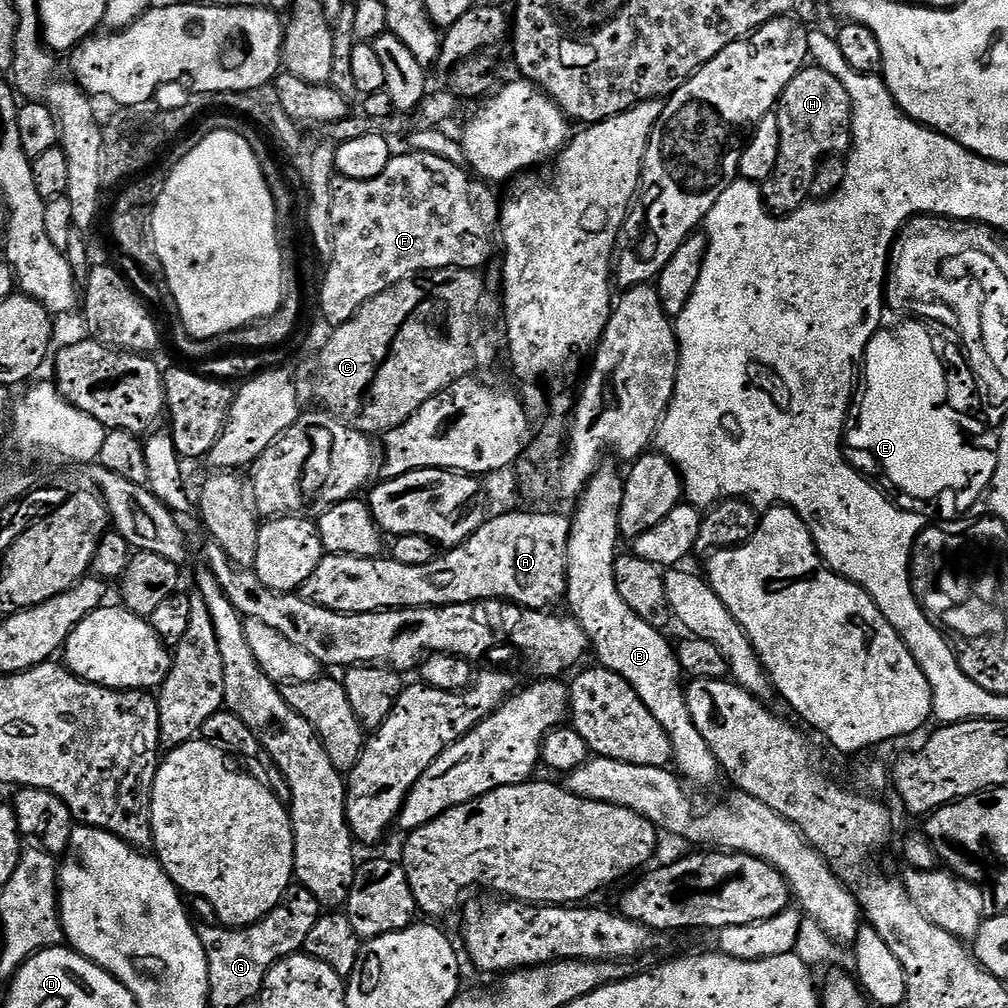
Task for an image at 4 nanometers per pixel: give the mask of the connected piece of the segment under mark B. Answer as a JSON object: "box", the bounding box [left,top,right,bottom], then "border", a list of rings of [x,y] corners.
{"box":[566,466,722,785],"border":[[[601,466],[596,473],[588,479],[583,492],[575,501],[576,513],[571,513],[572,529],[568,539],[568,590],[566,604],[569,604],[571,615],[576,617],[582,630],[588,635],[591,651],[596,652],[599,667],[618,674],[642,698],[642,706],[654,714],[658,726],[666,730],[666,738],[670,738],[672,747],[672,764],[675,771],[689,785],[712,784],[721,779],[722,769],[710,746],[706,746],[706,738],[698,734],[698,726],[694,726],[694,718],[690,718],[690,706],[686,702],[684,689],[685,681],[682,679],[680,663],[676,657],[673,641],[664,637],[665,633],[659,628],[650,626],[650,622],[642,622],[626,602],[622,602],[622,594],[618,594],[618,582],[614,582],[614,566],[618,549],[616,543],[622,540],[620,534],[620,511],[622,510],[622,494],[624,493],[625,477],[620,476],[612,468]]]}

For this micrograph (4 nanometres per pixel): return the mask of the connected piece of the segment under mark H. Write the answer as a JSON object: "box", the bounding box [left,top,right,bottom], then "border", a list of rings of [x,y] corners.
{"box":[762,66,852,214],"border":[[[805,66],[800,73],[792,79],[790,86],[780,96],[780,102],[774,109],[774,115],[778,118],[778,134],[780,145],[778,146],[778,166],[774,166],[774,174],[763,181],[762,191],[764,194],[764,207],[773,214],[791,214],[798,208],[803,208],[809,199],[814,174],[821,160],[829,154],[844,154],[851,149],[852,143],[852,99],[834,78],[826,70],[815,66]]]}

